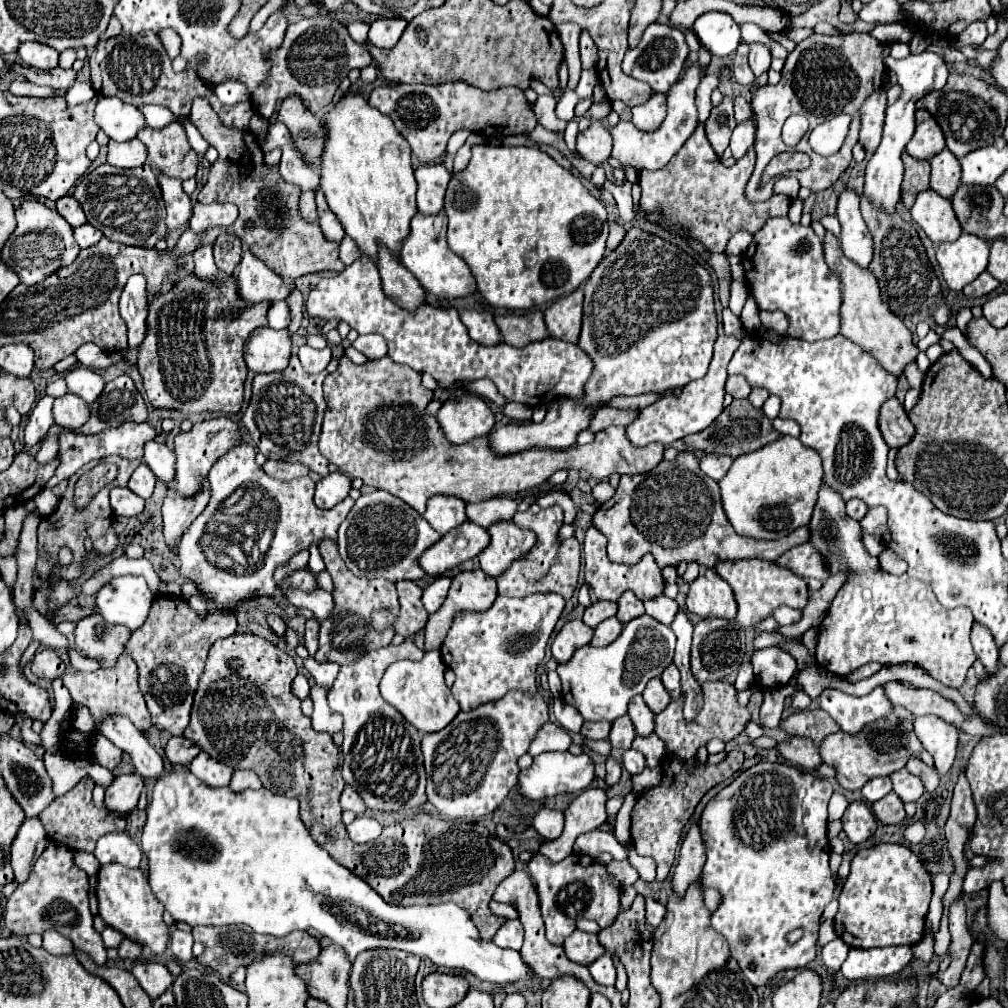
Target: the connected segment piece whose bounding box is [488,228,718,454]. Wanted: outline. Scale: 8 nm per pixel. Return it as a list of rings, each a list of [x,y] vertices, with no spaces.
[[[630,228],[624,240],[612,250],[584,284],[584,324],[578,338],[578,346],[592,358],[594,370],[588,378],[582,400],[556,400],[548,406],[546,418],[540,424],[508,424],[494,430],[488,438],[498,454],[514,454],[528,448],[570,448],[582,430],[588,428],[594,410],[608,404],[614,396],[638,396],[648,392],[666,392],[686,386],[706,374],[712,360],[712,348],[716,342],[716,312],[714,312],[714,292],[712,276],[700,266],[690,254],[680,250],[676,244],[644,232],[640,228]]]

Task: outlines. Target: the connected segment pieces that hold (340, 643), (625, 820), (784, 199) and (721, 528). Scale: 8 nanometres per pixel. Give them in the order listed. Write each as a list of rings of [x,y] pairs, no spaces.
[[[322,540],[318,544],[318,550],[320,550],[320,556],[322,556],[324,564],[326,564],[326,570],[330,572],[332,582],[334,582],[334,590],[332,590],[334,610],[332,610],[332,616],[326,618],[326,622],[318,620],[318,624],[320,624],[320,648],[318,648],[314,658],[320,660],[320,662],[330,660],[330,662],[346,664],[346,662],[354,662],[356,658],[360,658],[368,650],[376,650],[376,648],[388,646],[392,642],[394,634],[396,634],[394,628],[390,626],[384,632],[376,632],[370,626],[370,614],[372,614],[374,608],[390,608],[390,612],[394,616],[398,616],[400,606],[398,606],[398,596],[396,596],[394,584],[384,580],[384,578],[368,580],[368,578],[354,576],[346,568],[346,564],[342,562],[336,542]]]
[[[630,792],[626,798],[624,798],[624,804],[620,808],[620,812],[616,814],[616,830],[614,830],[614,836],[620,844],[630,844],[630,812],[636,804],[636,794]]]
[[[699,122],[696,132],[688,138],[688,142],[674,154],[674,158],[660,170],[642,170],[640,186],[642,198],[640,206],[648,212],[656,208],[664,210],[668,222],[678,222],[694,238],[698,238],[712,252],[724,252],[726,242],[740,230],[754,234],[764,226],[768,218],[786,216],[790,208],[788,196],[772,196],[766,202],[750,202],[744,194],[746,182],[754,172],[756,152],[750,148],[734,166],[725,167],[718,159],[714,160],[714,150],[706,137],[704,124]]]
[[[680,452],[676,460],[662,460],[646,474],[624,474],[612,500],[604,502],[592,520],[608,540],[608,558],[618,564],[636,564],[646,552],[654,554],[660,568],[678,566],[680,562],[698,562],[714,568],[716,562],[734,558],[778,560],[786,550],[806,544],[810,528],[802,526],[780,540],[756,540],[738,536],[730,526],[720,500],[720,486],[698,466],[694,452]]]

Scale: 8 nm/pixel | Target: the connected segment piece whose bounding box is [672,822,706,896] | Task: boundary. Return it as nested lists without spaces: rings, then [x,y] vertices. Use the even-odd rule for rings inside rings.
[[[694,822],[682,842],[680,848],[680,858],[678,866],[674,870],[674,880],[672,880],[672,890],[682,896],[690,882],[696,882],[702,874],[702,866],[706,862],[706,846],[702,842],[700,834],[700,824]]]

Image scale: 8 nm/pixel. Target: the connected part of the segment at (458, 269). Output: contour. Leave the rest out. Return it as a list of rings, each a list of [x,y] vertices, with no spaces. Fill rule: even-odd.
[[[444,210],[432,216],[418,212],[412,218],[410,234],[404,238],[398,258],[416,276],[416,280],[422,284],[426,292],[432,292],[438,298],[462,298],[476,290],[476,280],[468,264],[450,250],[446,242],[446,226],[448,226],[448,218]]]

